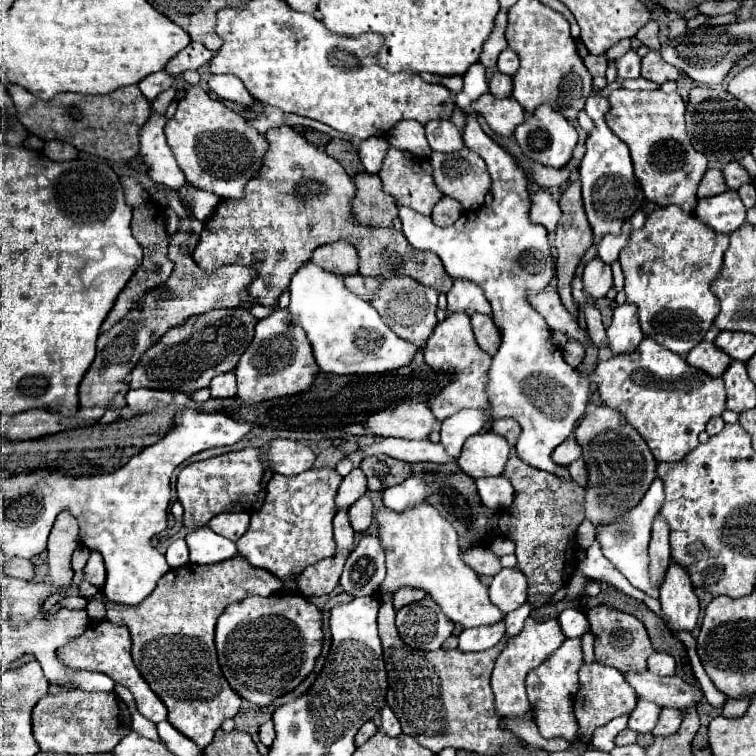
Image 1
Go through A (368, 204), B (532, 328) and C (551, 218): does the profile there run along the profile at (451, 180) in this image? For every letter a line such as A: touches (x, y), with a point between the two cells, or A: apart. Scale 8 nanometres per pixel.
A: apart
B: touches (484, 163)
C: apart

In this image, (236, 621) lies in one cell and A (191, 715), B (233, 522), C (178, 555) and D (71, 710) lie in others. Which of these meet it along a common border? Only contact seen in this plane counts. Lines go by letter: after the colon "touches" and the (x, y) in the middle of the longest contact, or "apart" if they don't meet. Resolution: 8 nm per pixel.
A: touches (215, 643)
B: apart
C: apart
D: apart

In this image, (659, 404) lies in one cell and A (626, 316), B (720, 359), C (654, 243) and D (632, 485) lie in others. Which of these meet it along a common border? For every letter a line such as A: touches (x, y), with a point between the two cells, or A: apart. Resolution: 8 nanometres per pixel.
A: touches (631, 351)
B: touches (700, 369)
C: touches (664, 346)
D: touches (634, 429)

